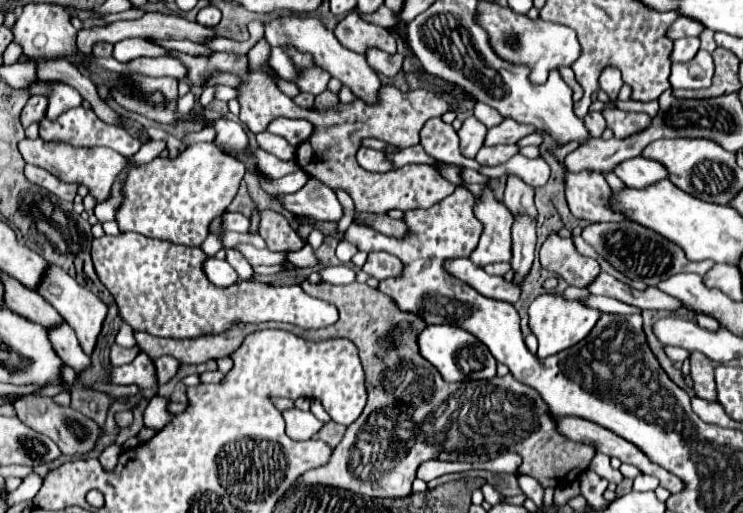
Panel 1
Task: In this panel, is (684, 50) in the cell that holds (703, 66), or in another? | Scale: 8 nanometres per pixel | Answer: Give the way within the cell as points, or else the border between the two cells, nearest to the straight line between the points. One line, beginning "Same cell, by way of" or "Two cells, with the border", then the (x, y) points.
Two cells, with the border (671, 64), (689, 62), (698, 53), (699, 49)

